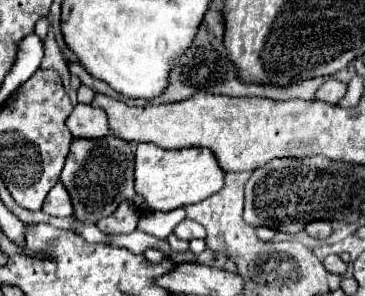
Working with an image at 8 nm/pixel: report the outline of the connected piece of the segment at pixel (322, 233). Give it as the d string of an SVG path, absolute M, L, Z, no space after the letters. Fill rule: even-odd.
M313 221L313 223L309 223L309 225L305 227L305 231L307 231L311 237L323 241L323 239L327 239L327 237L333 233L333 227L331 227L329 221Z

